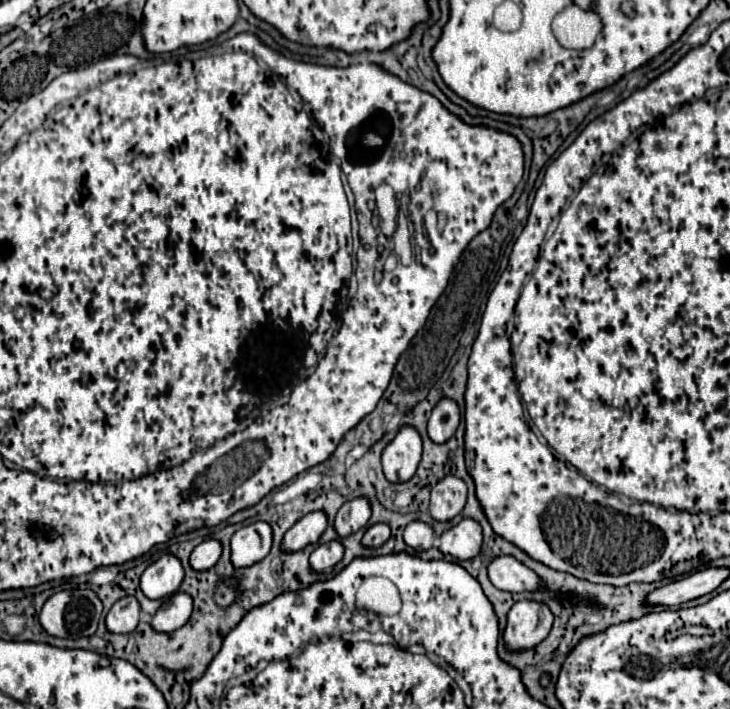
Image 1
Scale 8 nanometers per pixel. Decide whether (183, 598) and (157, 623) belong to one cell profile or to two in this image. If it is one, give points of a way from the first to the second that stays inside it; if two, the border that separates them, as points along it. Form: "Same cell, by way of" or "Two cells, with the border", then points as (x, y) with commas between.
Same cell, by way of (176, 612)

